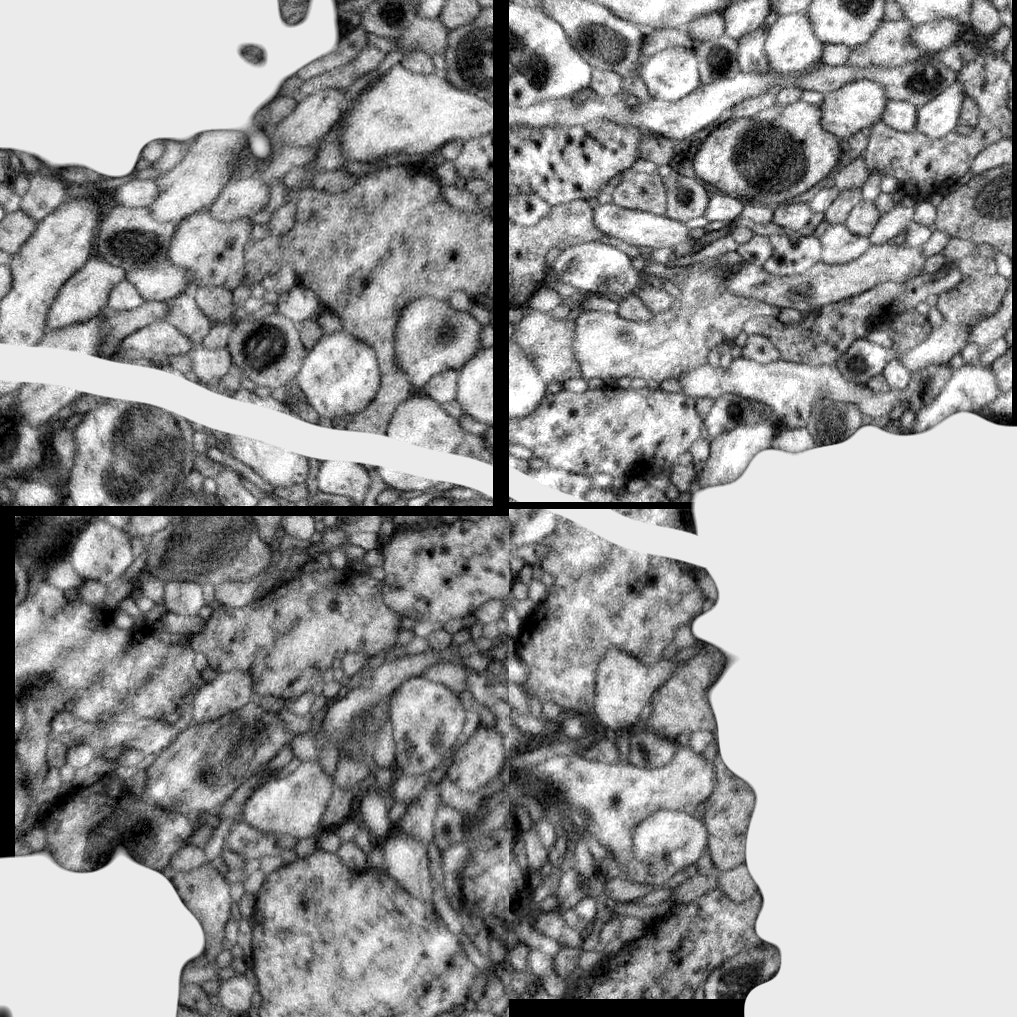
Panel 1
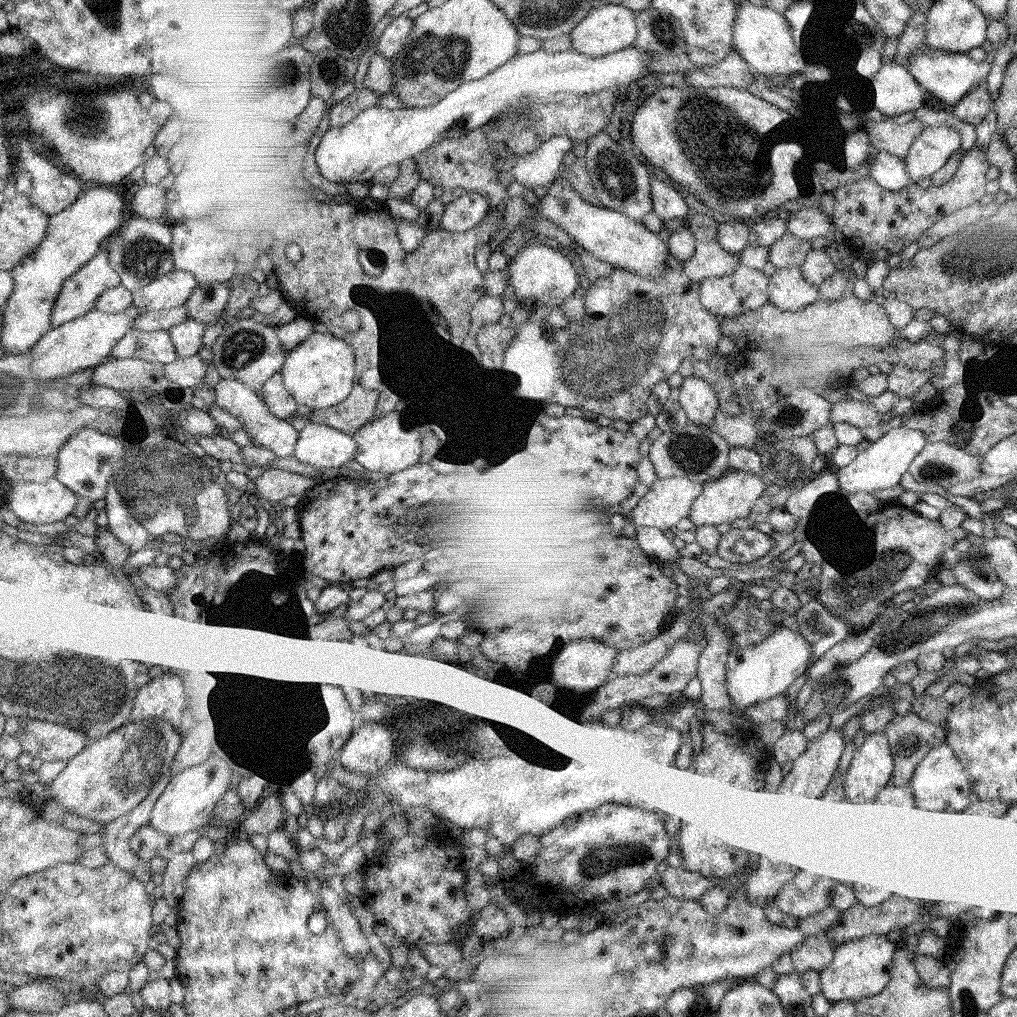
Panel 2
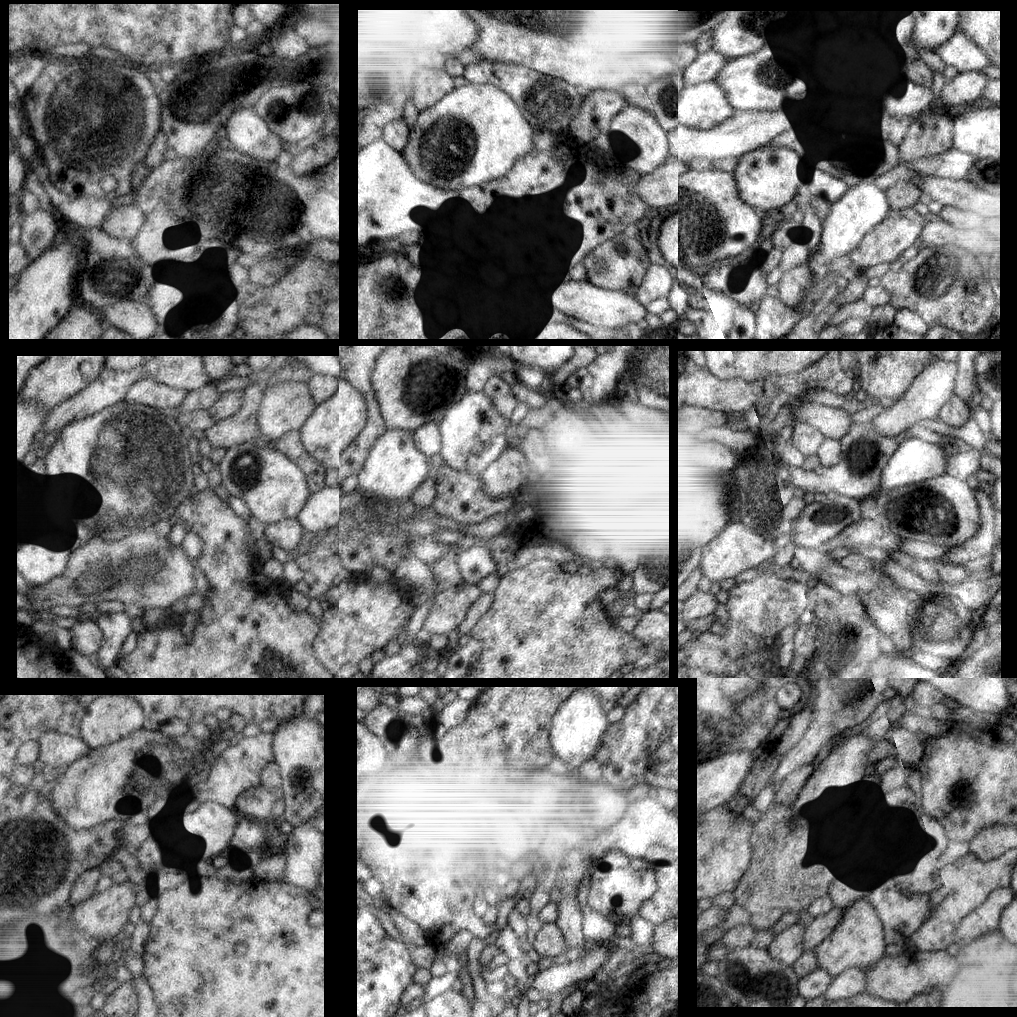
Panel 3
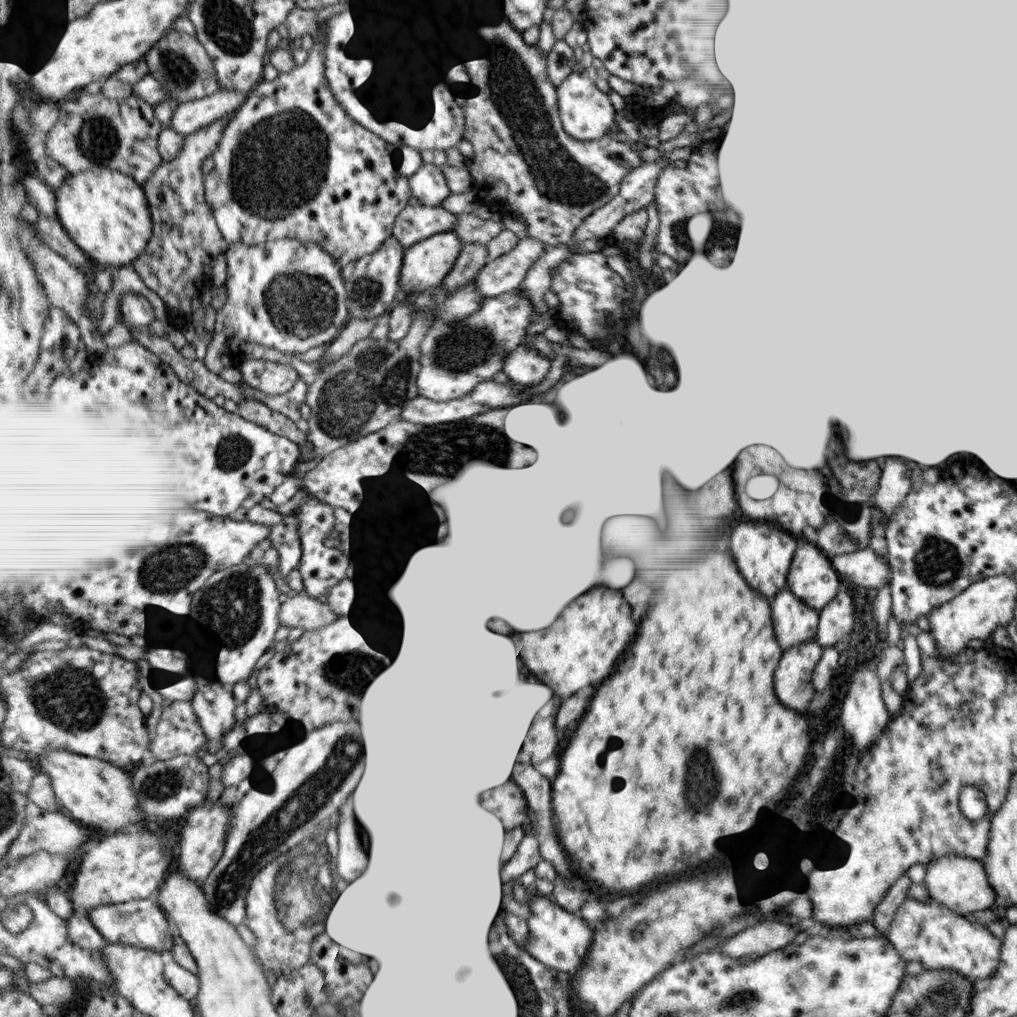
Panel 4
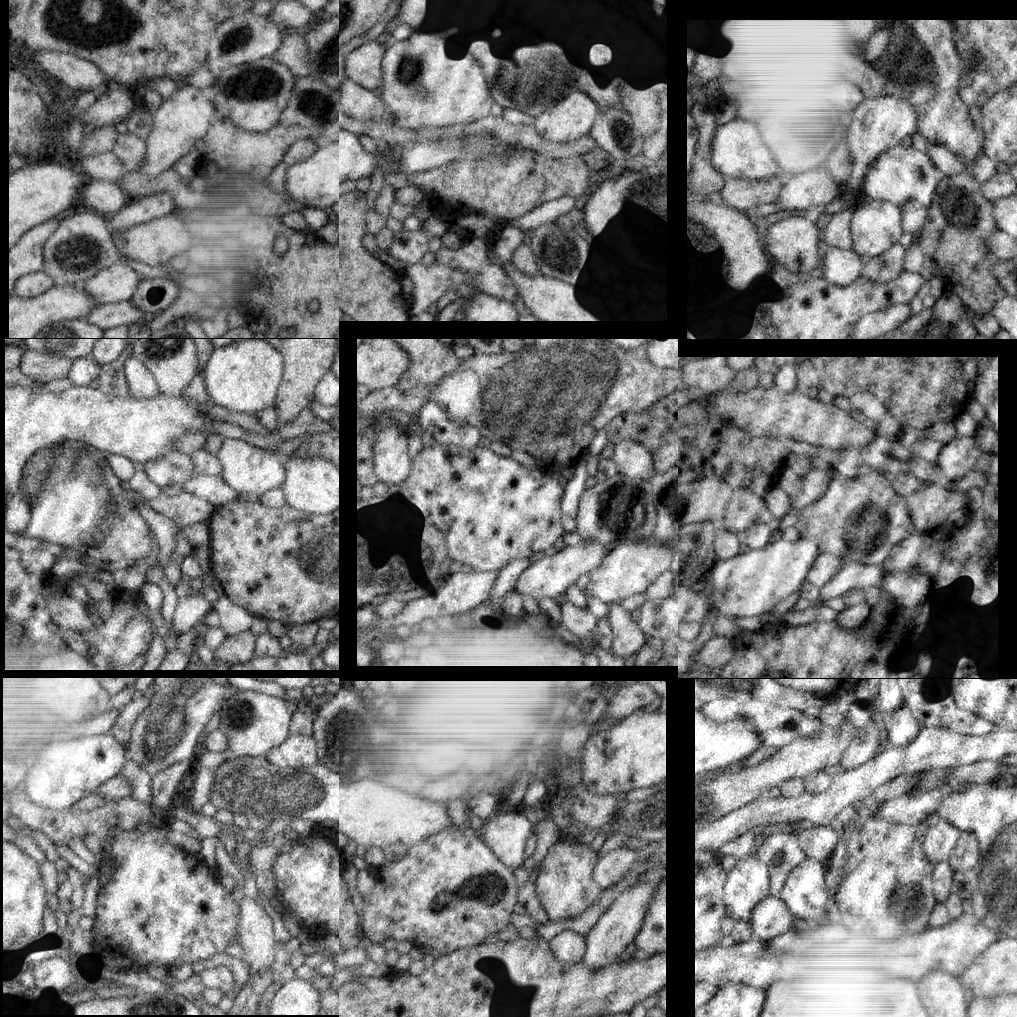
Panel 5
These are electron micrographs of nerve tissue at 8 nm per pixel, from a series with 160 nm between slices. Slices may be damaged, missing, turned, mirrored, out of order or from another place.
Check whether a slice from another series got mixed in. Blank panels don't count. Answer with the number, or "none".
4

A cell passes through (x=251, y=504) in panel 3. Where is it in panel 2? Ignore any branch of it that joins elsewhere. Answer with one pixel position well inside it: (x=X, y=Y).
(x=266, y=430)

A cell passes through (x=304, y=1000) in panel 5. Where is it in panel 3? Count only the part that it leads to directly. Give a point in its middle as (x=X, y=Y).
(x=451, y=1014)

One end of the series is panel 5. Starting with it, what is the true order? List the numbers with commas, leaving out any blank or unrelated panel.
5, 2, 1, 3

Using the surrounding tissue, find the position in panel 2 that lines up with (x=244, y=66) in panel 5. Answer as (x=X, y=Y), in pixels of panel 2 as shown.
(x=279, y=50)

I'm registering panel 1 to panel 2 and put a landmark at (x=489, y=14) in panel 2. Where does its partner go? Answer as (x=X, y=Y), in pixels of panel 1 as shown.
(x=573, y=29)

